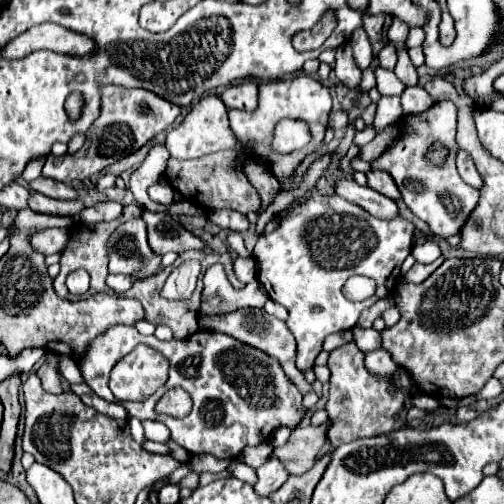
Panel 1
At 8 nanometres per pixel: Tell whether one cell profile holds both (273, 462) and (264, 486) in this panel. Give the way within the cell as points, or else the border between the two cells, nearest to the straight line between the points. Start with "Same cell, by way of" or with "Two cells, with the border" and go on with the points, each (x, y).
Same cell, by way of (266, 474)

